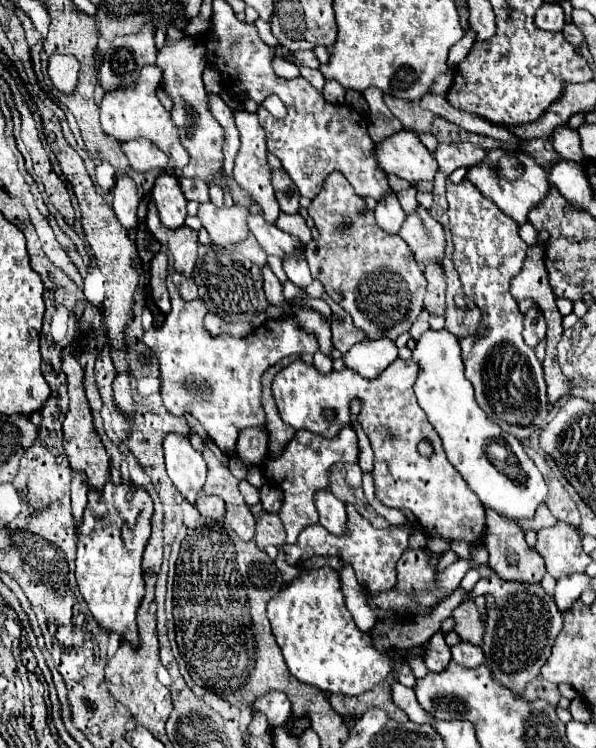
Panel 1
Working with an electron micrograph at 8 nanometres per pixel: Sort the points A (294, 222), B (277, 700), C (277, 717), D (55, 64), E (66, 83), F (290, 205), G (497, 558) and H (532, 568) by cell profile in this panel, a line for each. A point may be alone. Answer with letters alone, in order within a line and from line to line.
A
B C
D E
F
G H

